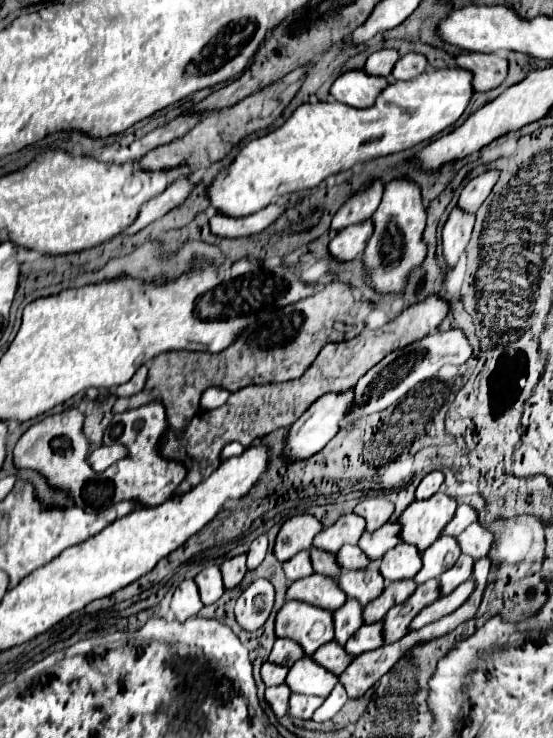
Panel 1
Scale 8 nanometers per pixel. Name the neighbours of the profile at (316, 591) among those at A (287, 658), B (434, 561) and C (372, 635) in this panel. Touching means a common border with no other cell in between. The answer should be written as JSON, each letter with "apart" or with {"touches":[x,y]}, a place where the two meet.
{"A":"apart","B":"apart","C":"apart"}

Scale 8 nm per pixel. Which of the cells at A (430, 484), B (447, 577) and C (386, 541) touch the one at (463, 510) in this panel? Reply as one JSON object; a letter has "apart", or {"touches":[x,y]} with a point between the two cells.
{"A":"apart","B":"apart","C":"apart"}

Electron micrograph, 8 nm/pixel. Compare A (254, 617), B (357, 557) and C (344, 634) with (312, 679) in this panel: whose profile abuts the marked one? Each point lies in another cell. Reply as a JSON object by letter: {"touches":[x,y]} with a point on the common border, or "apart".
{"A":"apart","B":"apart","C":"apart"}

